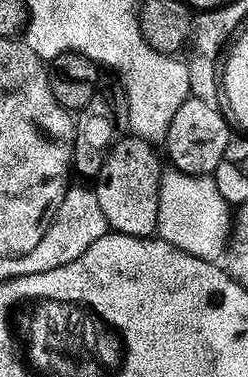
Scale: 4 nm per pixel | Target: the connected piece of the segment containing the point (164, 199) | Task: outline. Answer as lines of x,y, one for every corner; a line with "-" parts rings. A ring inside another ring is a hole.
165,170
160,177
155,234
190,257
216,263
228,245
230,205
218,193
215,178

